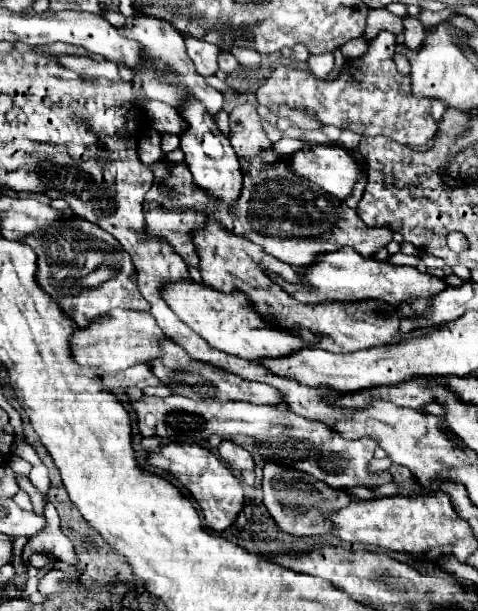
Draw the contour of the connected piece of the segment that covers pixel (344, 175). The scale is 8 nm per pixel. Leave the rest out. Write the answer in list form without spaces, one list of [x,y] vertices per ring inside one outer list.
[[[311,144],[301,148],[291,156],[289,166],[295,176],[315,182],[339,200],[345,200],[351,194],[357,178],[361,176],[361,168],[355,158],[345,148],[333,144]]]

